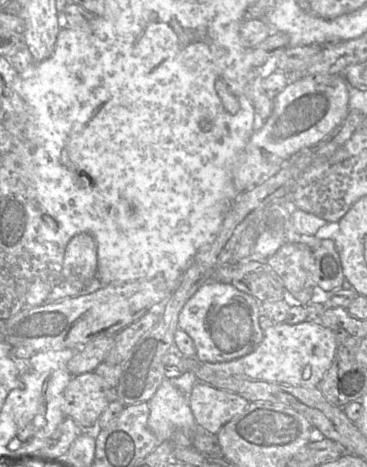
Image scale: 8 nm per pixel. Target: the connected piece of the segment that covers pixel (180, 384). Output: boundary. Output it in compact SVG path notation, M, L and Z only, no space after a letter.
M186 370L179 377L165 378L154 396L148 401L150 409L148 426L159 442L170 440L174 446L191 447L192 437L199 427L189 404L189 395L196 383L196 375Z

